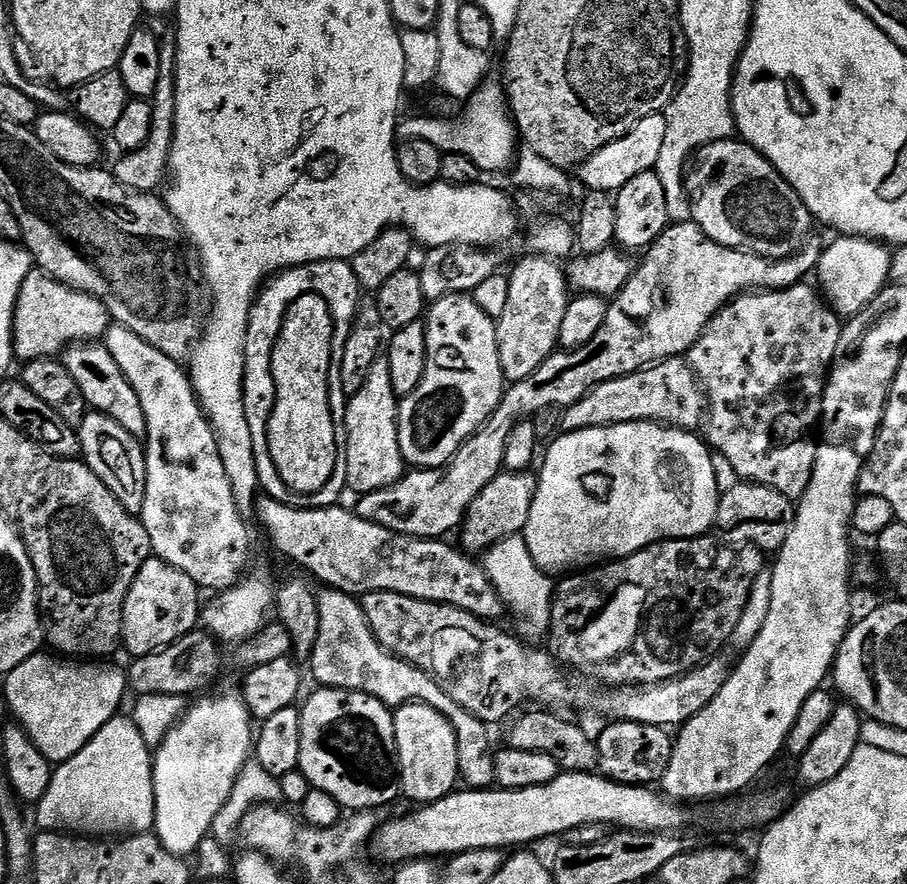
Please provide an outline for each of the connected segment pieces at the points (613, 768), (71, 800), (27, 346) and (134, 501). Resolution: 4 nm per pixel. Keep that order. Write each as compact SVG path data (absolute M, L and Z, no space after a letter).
M617 720L609 725L609 728L601 730L600 736L595 737L600 759L599 775L618 784L633 786L652 786L655 785L655 780L656 783L663 781L666 770L670 766L674 743L669 729L629 720Z
M118 714L74 758L55 765L50 790L34 808L39 827L46 832L79 834L84 838L151 833L156 823L153 759L146 742L142 742L142 734L138 734L138 726L127 715Z
M33 270L26 274L22 294L18 294L12 327L12 350L15 359L20 362L56 358L73 346L103 341L109 327L108 311L102 302L98 302L98 298L66 286L47 272Z
M89 411L78 429L82 459L98 478L122 502L122 506L132 516L139 516L146 502L146 478L148 477L148 458L141 441L135 440L129 432L122 430L114 418L103 416L100 412Z

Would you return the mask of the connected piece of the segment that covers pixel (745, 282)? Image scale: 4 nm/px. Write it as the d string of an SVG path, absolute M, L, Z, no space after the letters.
M694 222L687 224L669 223L664 233L652 243L652 247L643 253L641 264L635 265L632 277L616 296L611 297L606 314L606 322L602 322L602 330L573 352L557 350L553 352L530 378L522 378L522 382L508 384L504 389L504 397L498 402L494 414L477 432L458 449L452 459L443 468L421 468L409 471L400 479L399 484L383 488L377 492L365 492L354 504L354 510L362 518L374 522L378 526L386 526L386 530L394 530L402 536L417 536L423 540L434 540L447 537L461 527L468 507L494 482L504 468L506 454L506 438L510 438L510 430L521 420L531 420L547 408L566 409L578 402L591 388L607 380L613 380L626 374L641 372L661 360L680 358L689 348L698 342L700 335L708 329L708 323L737 296L759 290L777 292L795 284L803 284L815 273L818 262L826 247L825 241L810 238L793 256L781 260L771 260L753 252L741 252L738 248L722 246L714 242Z

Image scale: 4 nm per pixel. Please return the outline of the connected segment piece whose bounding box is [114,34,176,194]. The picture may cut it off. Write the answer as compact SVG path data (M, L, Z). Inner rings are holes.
M168 34L160 40L160 69L158 70L158 86L150 97L154 118L150 125L150 138L146 138L146 146L142 146L133 152L125 152L119 158L114 175L120 184L127 188L133 188L135 192L146 192L149 194L157 191L160 183L165 183L168 174L168 159L172 149L174 138L174 126L176 125L176 38Z

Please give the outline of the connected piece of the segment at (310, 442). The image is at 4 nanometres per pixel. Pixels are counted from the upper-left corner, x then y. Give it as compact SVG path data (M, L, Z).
M311 292L298 298L287 311L282 330L271 354L271 372L274 374L275 405L267 424L267 446L271 461L278 470L283 484L291 492L309 496L322 490L340 463L342 452L333 421L329 394L329 370L332 365L332 350L335 347L335 329L329 306L321 295Z

